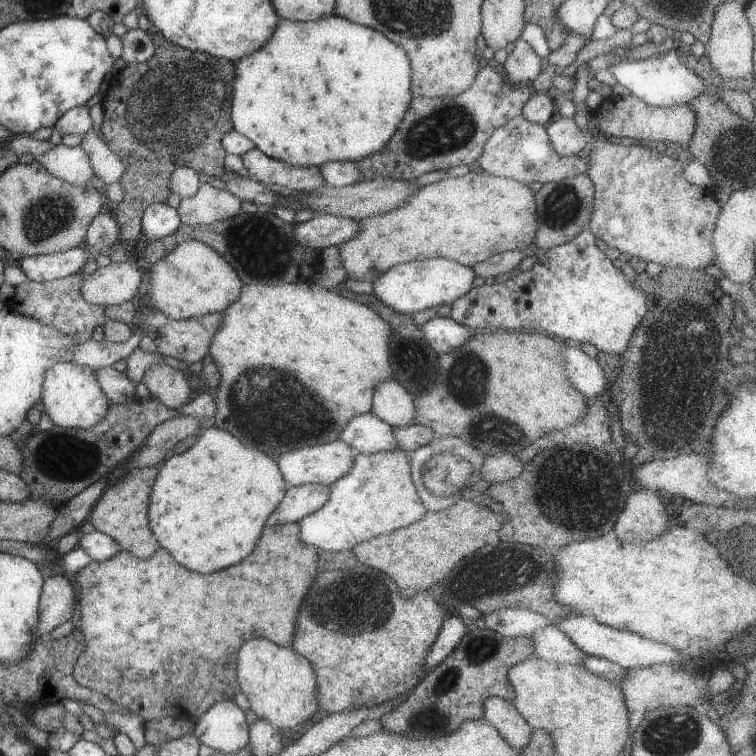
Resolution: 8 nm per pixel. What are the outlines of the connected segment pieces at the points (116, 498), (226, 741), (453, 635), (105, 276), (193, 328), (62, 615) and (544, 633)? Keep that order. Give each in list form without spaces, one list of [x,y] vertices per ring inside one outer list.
[[[159,465],[131,469],[125,472],[113,486],[103,492],[103,496],[95,502],[95,506],[89,514],[89,523],[95,531],[109,536],[115,540],[119,547],[126,552],[131,552],[135,558],[149,558],[157,548],[157,540],[153,538],[148,527],[148,504],[149,493],[155,477],[158,473]]]
[[[234,700],[216,702],[199,715],[191,734],[200,745],[230,754],[246,746],[249,715]]]
[[[460,616],[443,619],[439,632],[424,658],[424,665],[427,670],[431,670],[451,654],[451,651],[465,634],[465,630],[467,630],[466,623],[465,620],[461,620]]]
[[[135,258],[96,268],[80,280],[80,292],[92,305],[120,305],[140,293],[142,267]]]
[[[161,311],[151,312],[149,316],[137,316],[134,325],[139,325],[145,334],[140,337],[138,347],[145,352],[155,352],[166,358],[169,362],[175,363],[182,360],[185,367],[191,362],[201,361],[208,353],[210,338],[214,331],[219,328],[222,316],[221,313],[204,314],[200,317],[173,320]]]
[[[51,574],[44,578],[37,606],[37,626],[33,638],[44,638],[57,626],[69,621],[73,614],[73,586],[68,576]]]
[[[549,624],[527,636],[533,644],[533,656],[544,661],[581,665],[586,654],[577,648],[565,633]]]

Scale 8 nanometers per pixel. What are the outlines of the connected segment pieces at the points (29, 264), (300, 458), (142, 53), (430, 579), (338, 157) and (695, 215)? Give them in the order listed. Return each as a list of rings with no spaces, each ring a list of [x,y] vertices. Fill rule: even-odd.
[[[77,245],[72,249],[47,253],[46,255],[31,255],[13,259],[31,281],[50,281],[62,279],[75,274],[88,261],[89,252],[83,245]]]
[[[335,440],[312,447],[293,449],[274,456],[287,488],[300,484],[330,485],[346,475],[353,466],[353,457],[358,452],[343,441]]]
[[[127,29],[120,36],[122,52],[120,58],[127,64],[144,63],[153,56],[155,47],[150,30]]]
[[[459,497],[446,509],[425,514],[425,518],[413,526],[405,526],[393,534],[381,534],[381,538],[371,538],[353,546],[353,554],[361,564],[387,574],[395,584],[399,584],[401,594],[411,598],[413,594],[441,582],[453,564],[485,544],[485,536],[489,532],[501,532],[502,526],[510,521],[512,518],[508,512],[492,512],[485,501],[475,502]]]
[[[329,15],[317,20],[317,22],[289,22],[279,20],[273,36],[265,46],[261,46],[257,52],[241,58],[235,66],[235,74],[232,78],[232,99],[230,104],[230,119],[232,129],[248,138],[265,156],[274,158],[279,162],[292,167],[320,167],[331,161],[353,161],[358,162],[367,155],[377,152],[391,138],[399,121],[403,118],[411,94],[409,84],[411,76],[410,62],[405,51],[385,38],[384,34],[372,28],[358,25],[343,17]]]
[[[589,141],[585,155],[588,158],[586,175],[594,184],[594,209],[587,227],[595,237],[598,236],[607,247],[615,248],[619,253],[639,258],[645,264],[655,263],[664,269],[677,267],[702,272],[703,268],[714,263],[711,234],[720,207],[712,190],[690,184],[683,178],[683,161],[642,146],[626,147],[606,141]]]

